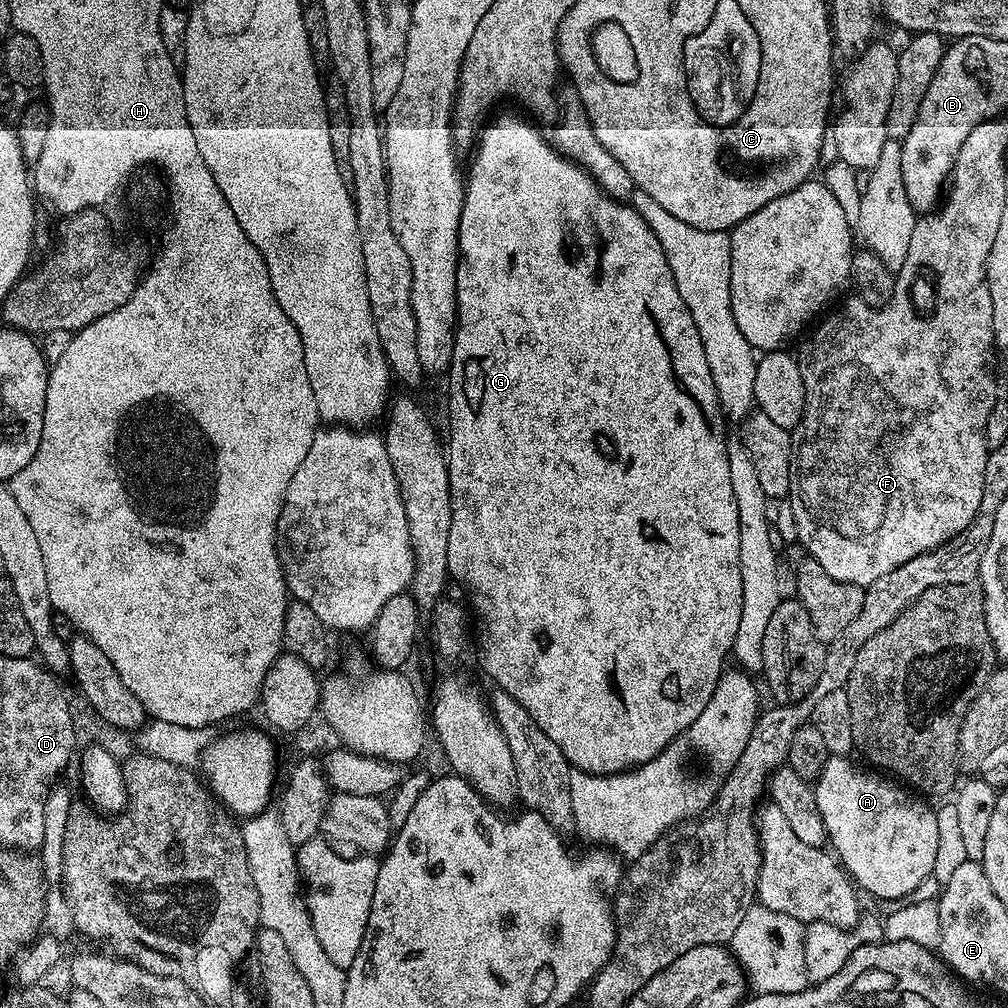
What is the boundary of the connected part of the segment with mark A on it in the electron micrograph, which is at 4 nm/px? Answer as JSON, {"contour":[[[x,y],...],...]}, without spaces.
{"contour":[[[829,755],[820,779],[815,781],[816,805],[822,814],[822,822],[830,837],[831,847],[843,869],[861,889],[880,900],[900,902],[908,896],[924,879],[929,879],[934,870],[934,857],[938,855],[938,818],[933,805],[923,804],[916,794],[908,796],[909,789],[877,774],[863,772],[856,764],[851,764],[848,756]]]}

